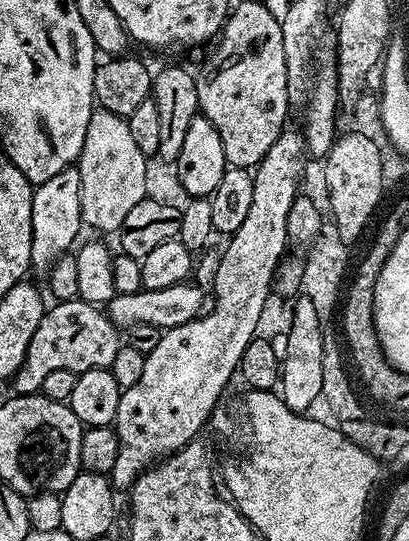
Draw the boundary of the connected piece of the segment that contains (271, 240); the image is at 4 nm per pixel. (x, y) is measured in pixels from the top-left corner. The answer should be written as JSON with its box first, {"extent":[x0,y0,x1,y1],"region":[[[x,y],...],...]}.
{"extent":[108,127,305,489],"region":[[[286,127],[275,138],[275,146],[267,150],[252,173],[253,193],[251,194],[251,210],[247,210],[247,218],[243,218],[243,226],[235,230],[229,237],[229,245],[217,262],[213,272],[213,292],[211,288],[211,307],[195,317],[191,322],[183,322],[183,326],[166,328],[159,338],[159,346],[151,350],[145,357],[143,374],[135,386],[124,389],[119,398],[119,410],[115,427],[119,438],[119,455],[115,458],[115,466],[109,471],[108,478],[114,489],[132,489],[133,483],[153,467],[162,458],[173,455],[183,446],[202,435],[201,427],[208,425],[213,411],[222,403],[221,395],[232,376],[238,375],[243,358],[243,350],[258,335],[257,327],[261,324],[261,315],[265,312],[265,303],[269,300],[269,292],[274,291],[277,268],[286,255],[285,248],[289,244],[287,234],[287,214],[291,211],[291,202],[299,194],[297,188],[301,184],[301,175],[305,172],[305,140],[296,127]]]}

